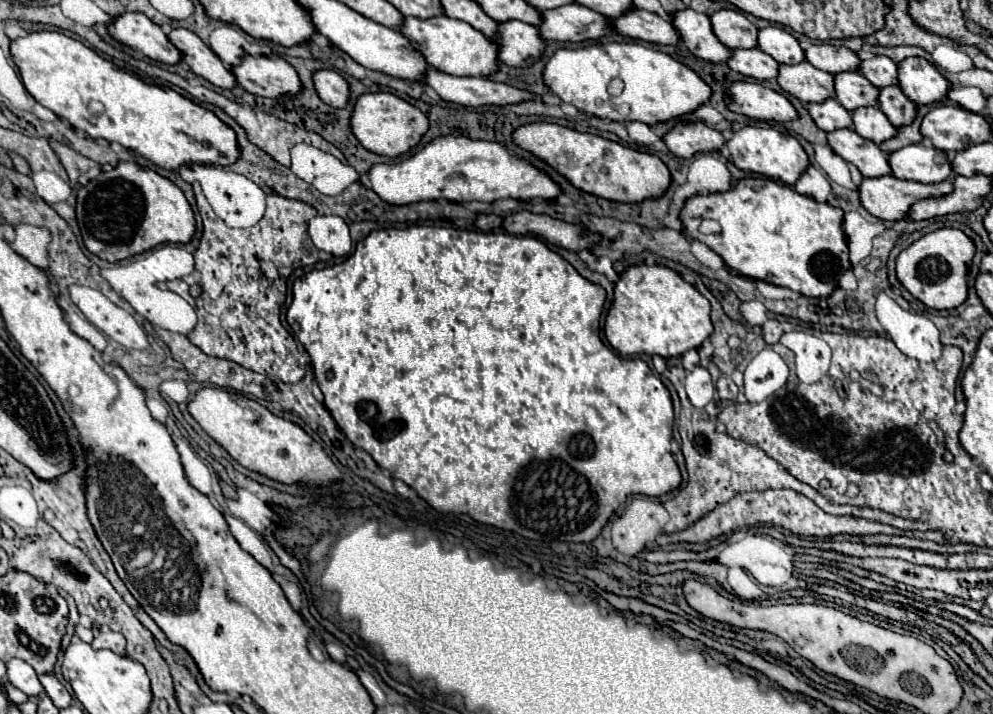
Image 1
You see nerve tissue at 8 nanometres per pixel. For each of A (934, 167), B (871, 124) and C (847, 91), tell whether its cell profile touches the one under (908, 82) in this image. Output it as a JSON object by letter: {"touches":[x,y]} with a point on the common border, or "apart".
{"A":"apart","B":"apart","C":"apart"}

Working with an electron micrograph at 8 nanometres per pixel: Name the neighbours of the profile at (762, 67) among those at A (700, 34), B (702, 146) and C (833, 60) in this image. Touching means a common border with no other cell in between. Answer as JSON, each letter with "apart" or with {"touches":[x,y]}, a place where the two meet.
{"A":{"touches":[731,57]},"B":"apart","C":"apart"}

